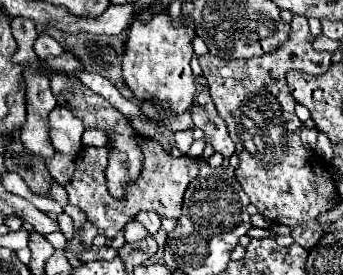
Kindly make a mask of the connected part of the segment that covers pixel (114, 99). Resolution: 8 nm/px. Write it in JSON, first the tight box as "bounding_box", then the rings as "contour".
{"bounding_box":[79,71,145,117],"contour":[[[83,71],[79,79],[81,79],[91,91],[95,91],[95,93],[101,95],[101,97],[105,97],[111,105],[115,105],[117,111],[125,113],[125,117],[133,117],[133,115],[135,115],[135,117],[145,117],[145,115],[141,113],[141,109],[139,109],[137,105],[133,105],[129,99],[125,99],[107,77],[103,77],[103,75],[93,75],[93,73],[89,73],[89,71]]]}

